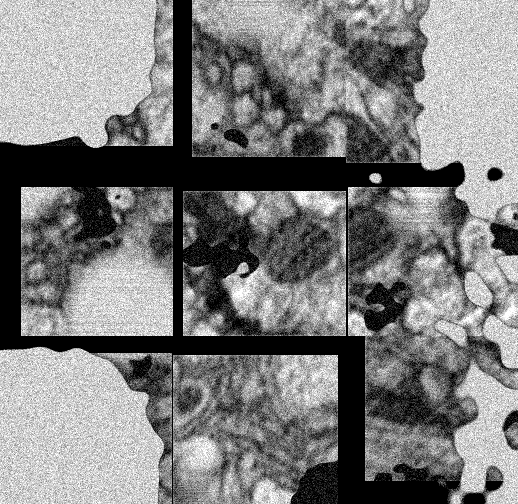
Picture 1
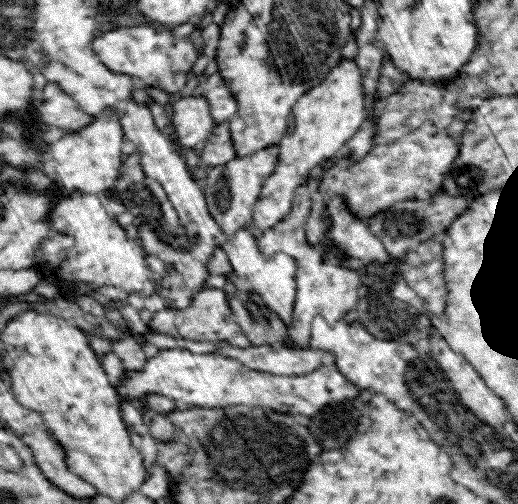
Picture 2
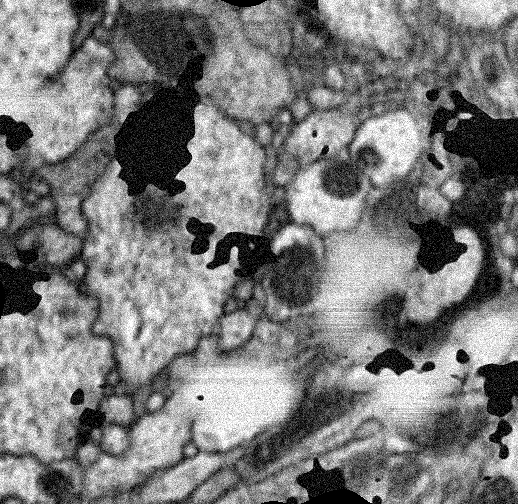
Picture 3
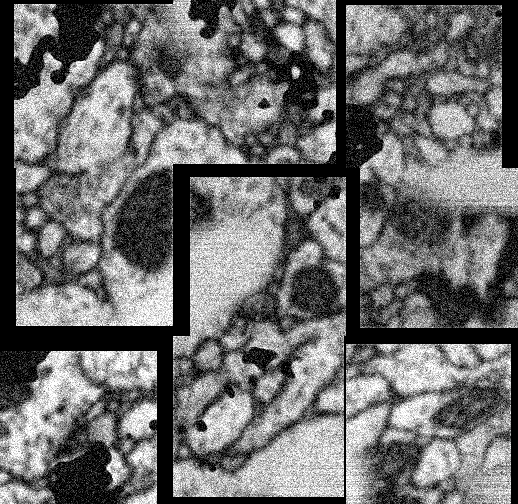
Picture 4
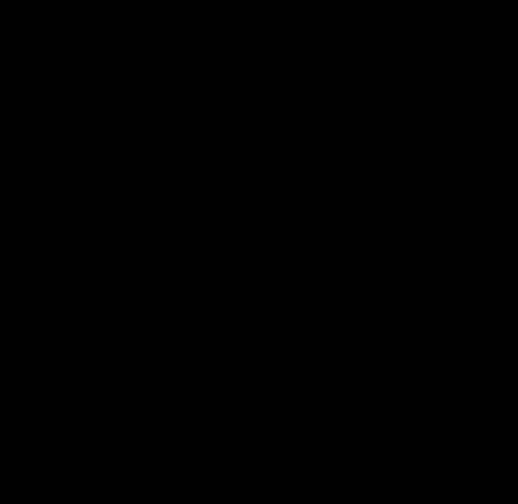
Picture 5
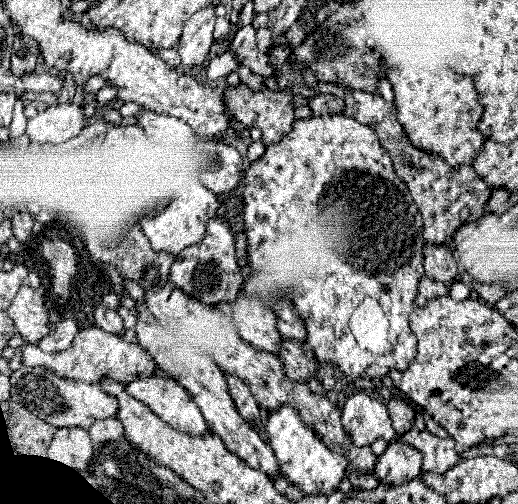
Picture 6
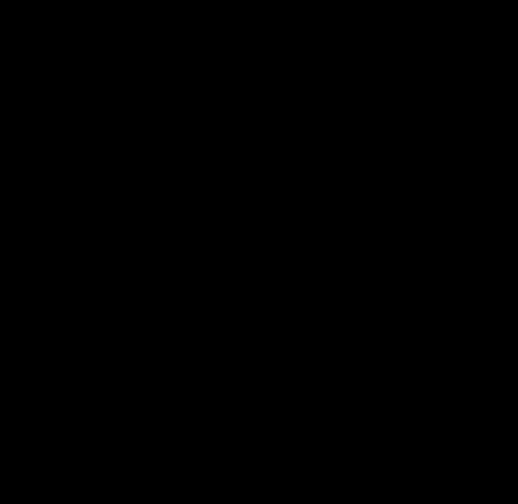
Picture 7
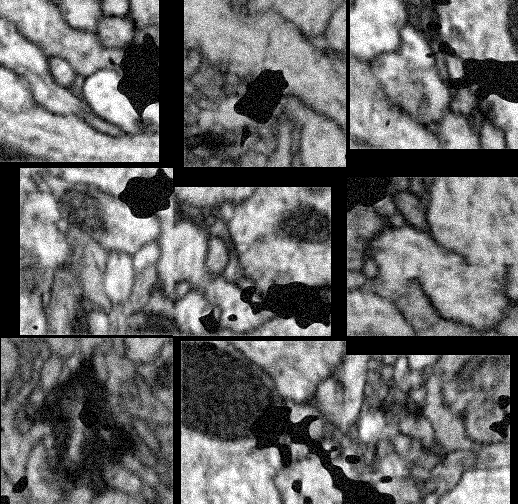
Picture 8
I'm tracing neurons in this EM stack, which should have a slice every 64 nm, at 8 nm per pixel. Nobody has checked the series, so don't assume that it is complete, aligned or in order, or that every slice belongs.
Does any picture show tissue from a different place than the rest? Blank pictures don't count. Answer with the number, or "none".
2

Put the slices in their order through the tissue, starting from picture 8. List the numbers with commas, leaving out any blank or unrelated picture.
8, 6, 4, 1, 3

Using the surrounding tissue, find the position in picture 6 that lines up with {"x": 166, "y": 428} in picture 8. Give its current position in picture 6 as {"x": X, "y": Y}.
{"x": 140, "y": 262}

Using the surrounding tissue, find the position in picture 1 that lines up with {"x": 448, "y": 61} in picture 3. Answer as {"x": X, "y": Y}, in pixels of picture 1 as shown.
{"x": 228, "y": 397}

